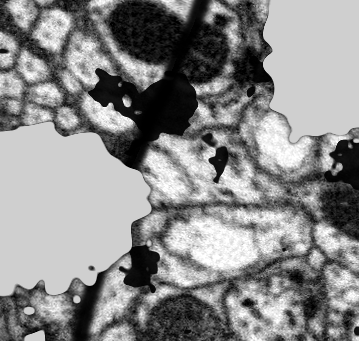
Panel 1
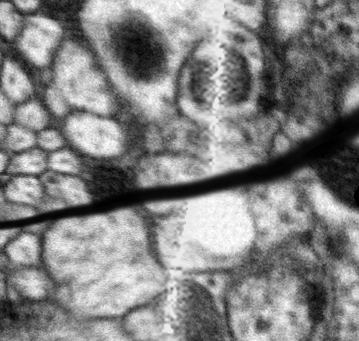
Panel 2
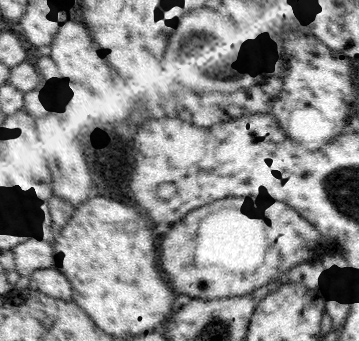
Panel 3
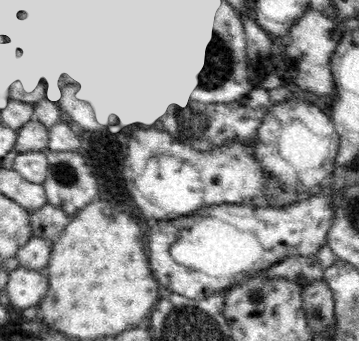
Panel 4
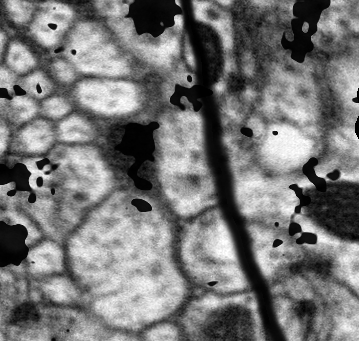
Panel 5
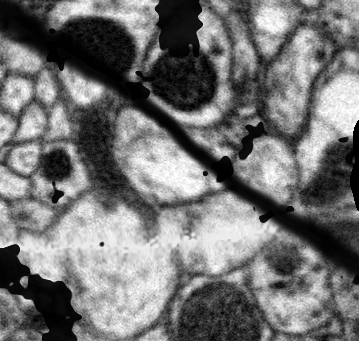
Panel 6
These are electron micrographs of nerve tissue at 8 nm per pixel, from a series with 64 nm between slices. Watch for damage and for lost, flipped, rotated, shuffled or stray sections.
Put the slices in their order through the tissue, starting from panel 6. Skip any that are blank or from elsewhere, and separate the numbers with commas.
6, 4, 1, 2, 5, 3

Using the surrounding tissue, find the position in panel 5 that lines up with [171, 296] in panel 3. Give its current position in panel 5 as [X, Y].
[190, 285]

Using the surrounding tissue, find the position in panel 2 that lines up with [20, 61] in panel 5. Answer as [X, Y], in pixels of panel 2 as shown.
[16, 84]

